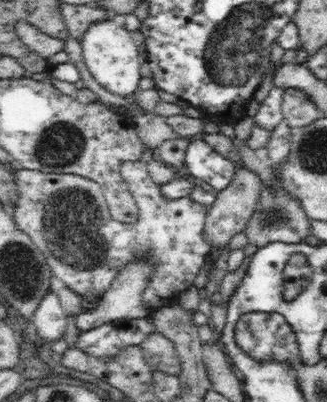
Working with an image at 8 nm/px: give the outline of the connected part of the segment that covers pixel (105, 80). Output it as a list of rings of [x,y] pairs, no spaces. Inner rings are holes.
[[[111,18],[95,21],[88,26],[85,34],[79,39],[83,60],[93,78],[103,87],[121,96],[131,96],[141,80],[141,60],[139,48],[131,38],[131,31],[119,27]]]

